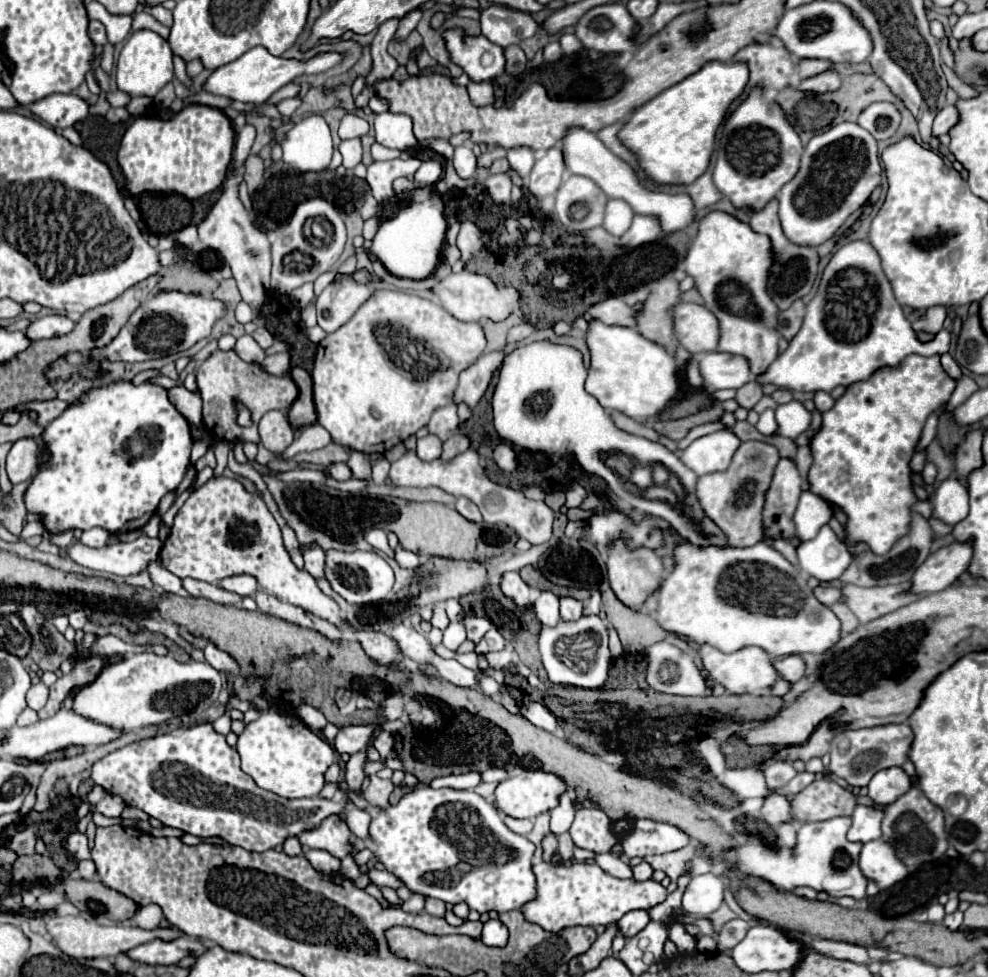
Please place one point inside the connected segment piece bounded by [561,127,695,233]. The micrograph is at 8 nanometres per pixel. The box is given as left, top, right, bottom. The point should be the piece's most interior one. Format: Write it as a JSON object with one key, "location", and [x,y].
{"location":[584,154]}

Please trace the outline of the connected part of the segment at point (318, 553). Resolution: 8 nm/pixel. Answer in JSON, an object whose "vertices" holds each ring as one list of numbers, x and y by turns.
{"vertices":[[317,545,307,547,303,559,307,573,311,573,315,579,325,579,325,553]]}

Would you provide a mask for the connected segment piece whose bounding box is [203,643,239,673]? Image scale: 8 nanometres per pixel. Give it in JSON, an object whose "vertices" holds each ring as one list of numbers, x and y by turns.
{"vertices":[[207,643,207,647,203,649,205,659,209,665,213,665,215,669,223,671,223,673,237,673,239,671,239,663,225,651,221,651,215,643]]}

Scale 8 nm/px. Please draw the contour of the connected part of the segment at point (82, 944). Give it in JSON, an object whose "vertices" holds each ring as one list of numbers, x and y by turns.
{"vertices":[[47,915,45,921,47,921,49,933,53,935,55,945,63,953,67,953,69,957,85,957,85,959,115,957,115,955,125,953,125,951,129,951,137,945,147,943,149,939,157,937,157,939,169,941,169,939,175,939,177,935,181,935,177,929,163,929,163,927,157,927,153,931,145,931,145,929,139,929,139,927,105,927,105,925,99,925,95,921,87,921,87,919,71,917,71,915]]}

